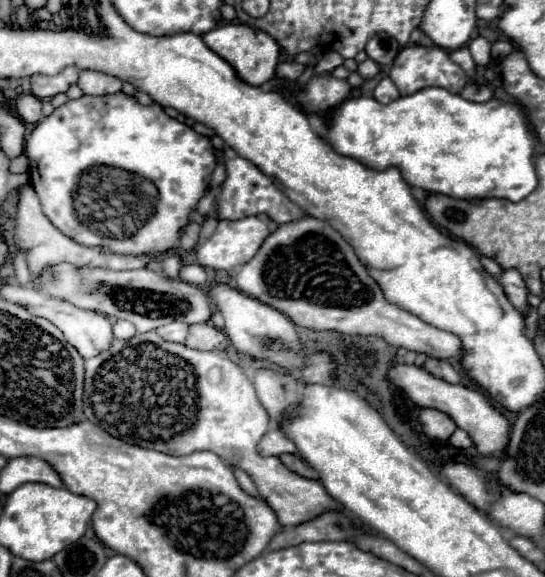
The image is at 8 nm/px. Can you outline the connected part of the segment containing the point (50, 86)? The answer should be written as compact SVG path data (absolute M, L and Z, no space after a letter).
M65 68L57 76L43 76L43 74L33 74L31 76L31 92L39 98L53 98L55 94L67 92L71 84L77 84L79 78L79 68Z

